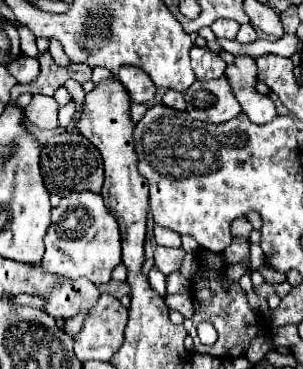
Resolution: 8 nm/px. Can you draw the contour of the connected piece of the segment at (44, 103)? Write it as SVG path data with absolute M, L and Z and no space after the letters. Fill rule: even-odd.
M35 94L33 100L29 102L29 106L25 108L25 118L43 130L55 130L59 126L57 122L57 102L51 96L43 96L43 94Z

